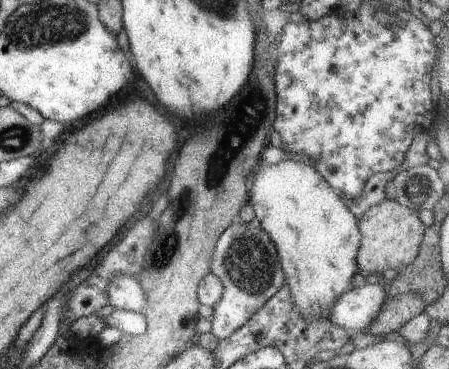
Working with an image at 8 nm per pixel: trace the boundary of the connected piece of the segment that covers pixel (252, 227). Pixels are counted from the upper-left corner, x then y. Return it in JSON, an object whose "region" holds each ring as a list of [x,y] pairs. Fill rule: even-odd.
{"region":[[[255,218],[249,223],[241,224],[238,219],[233,220],[221,236],[217,237],[209,260],[209,273],[213,273],[223,286],[221,298],[213,304],[212,316],[209,318],[210,333],[218,339],[224,339],[245,324],[249,316],[257,312],[284,283],[276,248]]]}

